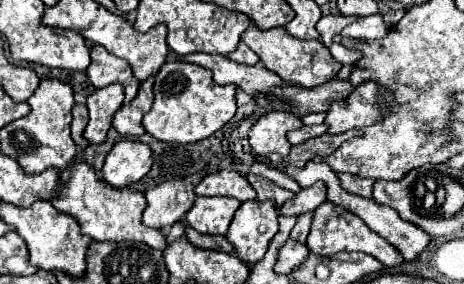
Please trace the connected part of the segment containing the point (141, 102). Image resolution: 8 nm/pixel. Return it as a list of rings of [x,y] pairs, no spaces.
[[[148,77],[146,81],[142,81],[136,99],[134,99],[130,105],[120,107],[120,109],[116,111],[116,117],[112,119],[112,127],[114,127],[120,135],[124,135],[126,139],[144,135],[142,117],[144,117],[144,113],[148,113],[150,107],[152,107],[152,99],[154,99],[154,97],[152,97],[152,83],[154,83],[154,77]]]

